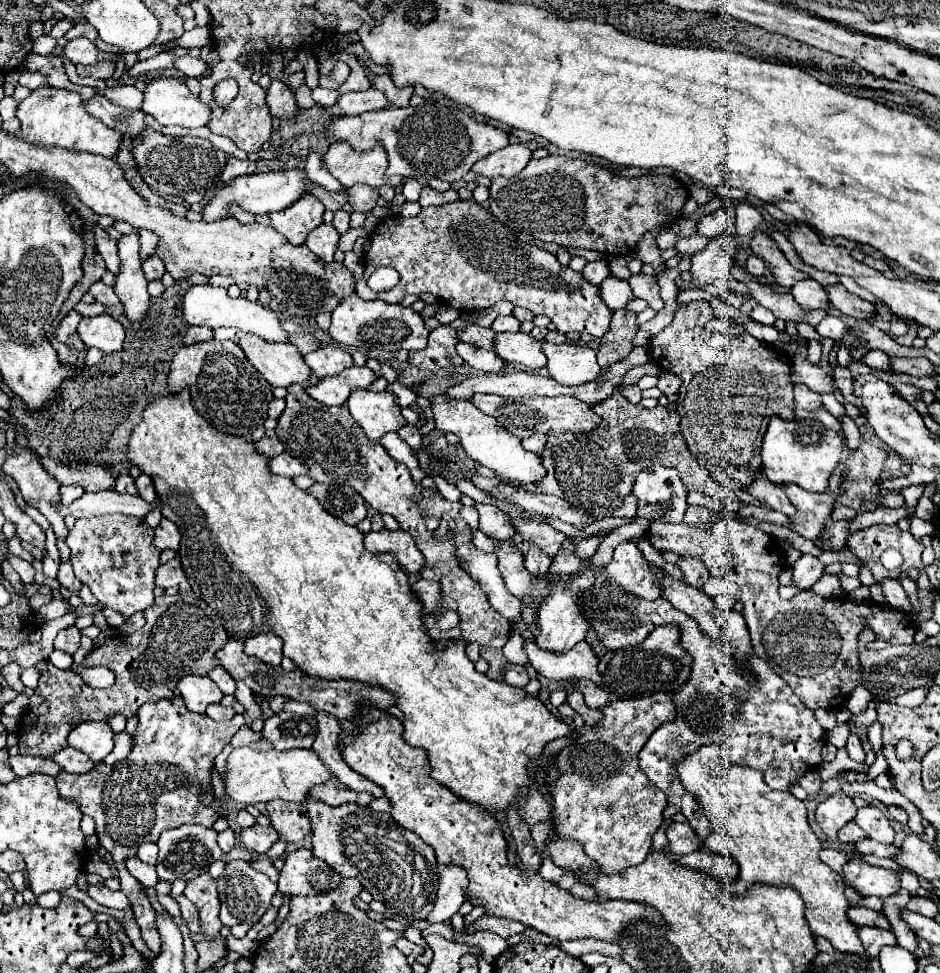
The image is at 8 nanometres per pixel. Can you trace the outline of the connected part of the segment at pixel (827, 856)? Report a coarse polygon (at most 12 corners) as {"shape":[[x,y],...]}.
{"shape":[[821,849],[819,855],[833,871],[841,873],[845,853]]}

